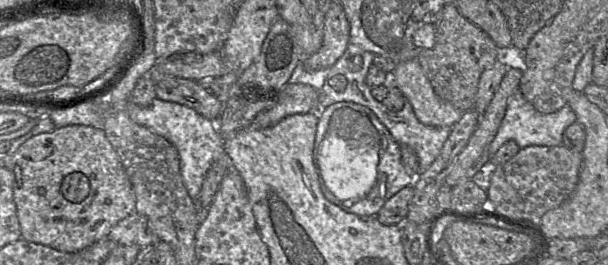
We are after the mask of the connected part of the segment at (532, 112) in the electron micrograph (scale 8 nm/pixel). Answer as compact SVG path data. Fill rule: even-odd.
M517 91L508 98L504 118L489 147L490 156L494 155L509 140L514 140L520 149L527 146L560 146L563 132L576 120L577 116L569 105L565 105L553 113L544 114L537 111L523 94Z

